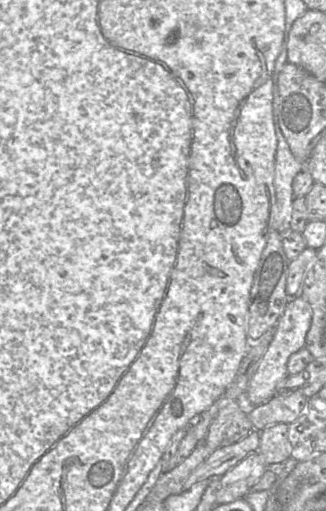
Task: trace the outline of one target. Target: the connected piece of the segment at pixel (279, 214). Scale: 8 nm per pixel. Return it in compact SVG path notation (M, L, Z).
M279 122L274 124L274 128L277 137L277 151L274 178L276 205L273 230L283 234L291 231L289 225L294 201L293 180L300 171L303 161L299 161L292 154Z

